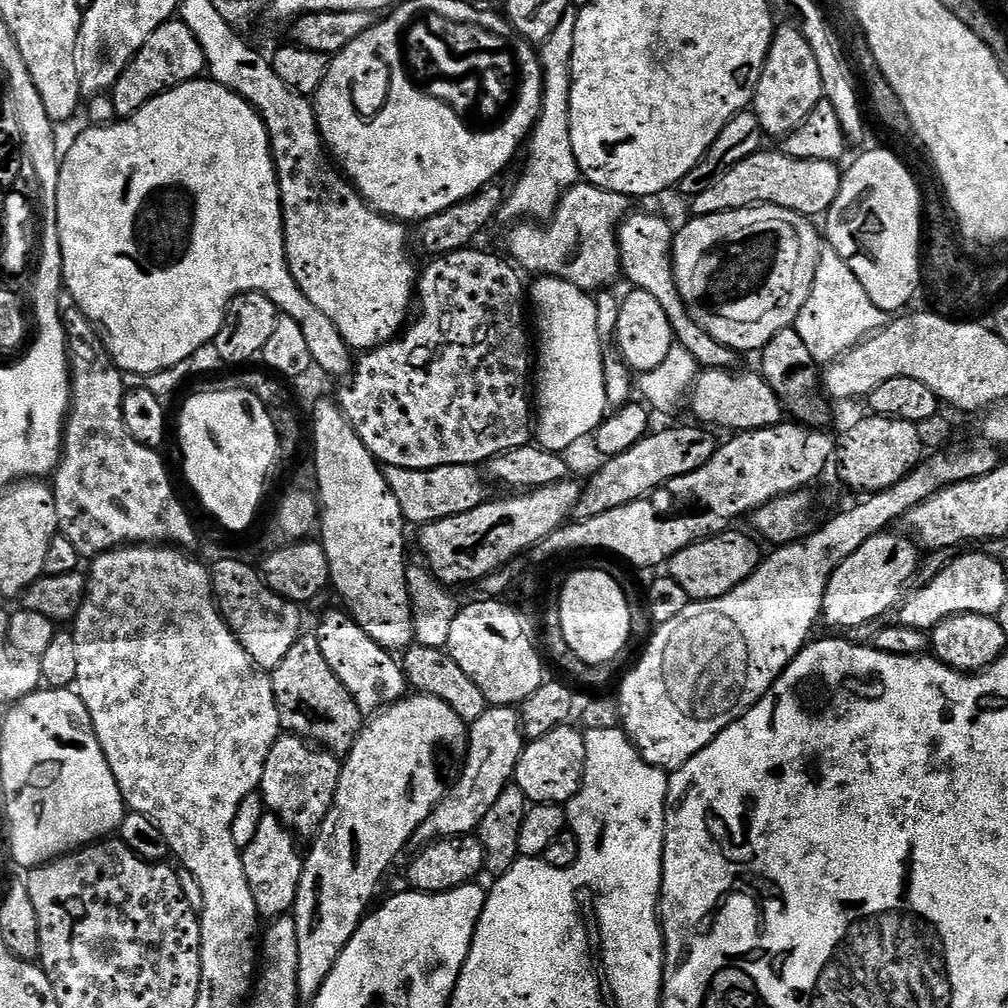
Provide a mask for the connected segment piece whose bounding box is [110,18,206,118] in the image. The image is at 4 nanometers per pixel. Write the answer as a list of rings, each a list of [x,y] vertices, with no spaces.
[[[179,18],[167,20],[158,26],[158,30],[154,30],[154,34],[150,34],[150,38],[146,38],[146,46],[138,50],[130,66],[126,66],[122,78],[118,78],[118,82],[110,89],[117,117],[133,116],[155,96],[197,79],[205,68],[204,51],[198,38],[194,38],[190,26],[183,24]]]

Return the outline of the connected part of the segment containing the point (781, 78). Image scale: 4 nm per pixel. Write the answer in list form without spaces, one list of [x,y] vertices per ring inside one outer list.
[[[793,26],[777,27],[751,107],[769,137],[790,135],[825,99],[821,71],[810,42]]]

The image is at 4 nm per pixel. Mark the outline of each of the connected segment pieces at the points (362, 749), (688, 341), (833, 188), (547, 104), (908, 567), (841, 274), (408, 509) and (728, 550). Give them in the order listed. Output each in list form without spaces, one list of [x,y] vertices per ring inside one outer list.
[[[408,694],[397,704],[392,704],[384,711],[375,713],[361,728],[352,749],[343,757],[340,765],[340,777],[338,778],[338,790],[334,794],[332,809],[330,814],[326,814],[326,822],[322,822],[320,833],[311,841],[310,847],[312,849],[309,852],[307,849],[302,878],[296,895],[294,919],[298,930],[298,994],[301,1001],[311,1002],[320,993],[326,978],[330,978],[330,970],[334,970],[342,950],[346,950],[350,938],[354,938],[361,920],[369,911],[370,905],[368,903],[375,898],[376,887],[379,886],[380,879],[387,874],[388,867],[399,858],[400,851],[409,847],[412,835],[426,822],[426,818],[430,818],[430,814],[436,809],[436,804],[442,802],[442,798],[447,794],[449,788],[455,784],[457,776],[462,771],[463,762],[468,757],[468,729],[469,725],[465,724],[462,718],[458,718],[456,711],[450,706],[446,706],[446,702],[433,696]]]
[[[633,211],[620,223],[616,234],[616,245],[620,247],[620,269],[623,279],[632,283],[633,289],[654,294],[658,306],[666,310],[666,318],[670,318],[670,326],[675,343],[680,344],[690,354],[694,354],[697,365],[701,369],[706,368],[732,368],[735,360],[738,360],[737,353],[727,348],[722,342],[710,338],[702,326],[688,312],[680,292],[676,289],[674,279],[674,266],[672,265],[672,241],[674,239],[674,228],[671,228],[660,216],[652,212]]]
[[[783,150],[755,152],[750,158],[738,162],[726,178],[714,182],[710,190],[691,197],[692,216],[722,214],[731,208],[755,208],[757,204],[773,204],[809,218],[823,217],[840,193],[841,169],[836,164],[821,160],[790,158]]]
[[[566,11],[555,32],[541,45],[538,56],[544,76],[543,110],[529,139],[530,156],[526,170],[516,186],[507,193],[500,208],[499,219],[512,224],[521,220],[542,222],[551,219],[563,193],[579,183],[580,167],[574,157],[570,139],[570,86],[572,85],[572,62],[574,30],[577,29],[579,13]]]
[[[889,530],[870,538],[870,542],[854,550],[854,554],[850,554],[850,558],[846,558],[846,562],[834,570],[824,595],[823,623],[841,630],[862,628],[871,625],[871,620],[886,615],[892,607],[893,611],[901,603],[900,591],[915,572],[917,575],[922,564],[922,552],[915,539],[907,535],[895,536],[894,533]]]
[[[821,247],[810,298],[806,298],[806,306],[802,306],[794,325],[817,365],[831,364],[836,357],[855,348],[873,332],[880,331],[889,320],[889,313],[870,302],[870,294],[866,294],[862,282],[854,278],[854,270],[850,270],[850,266],[842,262],[842,258],[832,247]]]
[[[470,464],[438,466],[430,470],[385,467],[383,474],[394,498],[398,498],[398,506],[402,506],[402,514],[409,525],[423,526],[442,518],[466,514],[485,504],[490,496],[484,485],[485,473]]]
[[[727,530],[720,535],[709,536],[693,543],[686,550],[674,554],[668,561],[667,571],[693,601],[725,596],[746,578],[750,578],[752,571],[760,564],[762,551],[760,552],[759,546],[750,537],[734,531]]]

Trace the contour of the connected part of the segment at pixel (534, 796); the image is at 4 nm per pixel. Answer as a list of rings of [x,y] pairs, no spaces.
[[[558,727],[544,737],[525,743],[524,753],[518,758],[514,782],[532,804],[567,805],[578,794],[584,782],[586,746],[579,727]]]

